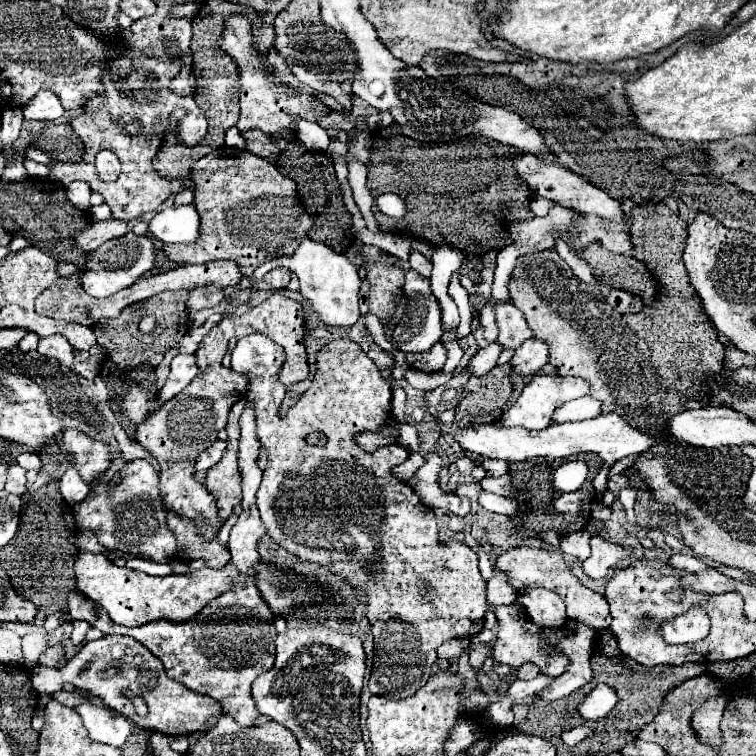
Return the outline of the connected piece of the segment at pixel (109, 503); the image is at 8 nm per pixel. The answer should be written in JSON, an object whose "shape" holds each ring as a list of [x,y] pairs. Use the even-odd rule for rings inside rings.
{"shape":[[[133,460],[115,474],[103,474],[103,478],[89,484],[91,492],[81,504],[75,506],[75,520],[79,530],[95,532],[99,544],[107,552],[131,554],[151,562],[171,562],[177,544],[175,534],[165,524],[165,510],[157,484],[157,470],[147,460]],[[111,478],[121,478],[121,482],[113,486]]]}

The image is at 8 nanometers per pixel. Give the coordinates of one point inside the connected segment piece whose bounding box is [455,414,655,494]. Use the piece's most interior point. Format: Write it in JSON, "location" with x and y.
{"location":[607,435]}

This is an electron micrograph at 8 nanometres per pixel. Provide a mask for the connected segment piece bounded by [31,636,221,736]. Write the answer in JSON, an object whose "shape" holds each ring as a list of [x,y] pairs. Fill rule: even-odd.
{"shape":[[[105,636],[101,640],[95,640],[95,642],[87,642],[83,644],[77,654],[63,666],[63,668],[45,668],[45,666],[37,666],[33,670],[33,678],[31,678],[31,684],[33,684],[33,690],[38,694],[53,694],[57,690],[61,690],[63,684],[73,684],[77,688],[85,688],[89,690],[93,696],[97,696],[107,708],[131,718],[135,724],[139,724],[141,728],[149,728],[149,730],[155,730],[155,732],[161,732],[165,736],[189,736],[189,734],[195,734],[199,732],[205,722],[211,718],[211,716],[217,716],[219,714],[219,708],[221,704],[215,704],[213,698],[209,696],[203,696],[203,694],[197,694],[189,688],[185,688],[183,684],[171,680],[169,676],[165,676],[165,668],[163,664],[159,662],[159,658],[155,658],[141,642],[133,640],[131,636]],[[133,698],[141,698],[145,704],[147,704],[147,716],[139,716],[137,710],[135,710],[135,704],[133,704]]]}

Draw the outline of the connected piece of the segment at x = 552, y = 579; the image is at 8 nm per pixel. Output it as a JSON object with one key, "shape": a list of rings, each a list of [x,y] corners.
{"shape":[[[511,548],[511,550],[497,556],[495,568],[499,572],[507,574],[507,578],[509,578],[507,582],[509,582],[509,586],[515,588],[517,594],[525,594],[527,590],[533,590],[533,588],[539,588],[539,586],[549,588],[551,592],[559,594],[559,598],[563,598],[563,602],[567,606],[567,618],[585,622],[591,628],[609,628],[611,614],[609,614],[607,600],[601,594],[585,588],[573,576],[573,572],[567,568],[561,552],[557,552],[557,550],[537,550],[537,548]]]}

